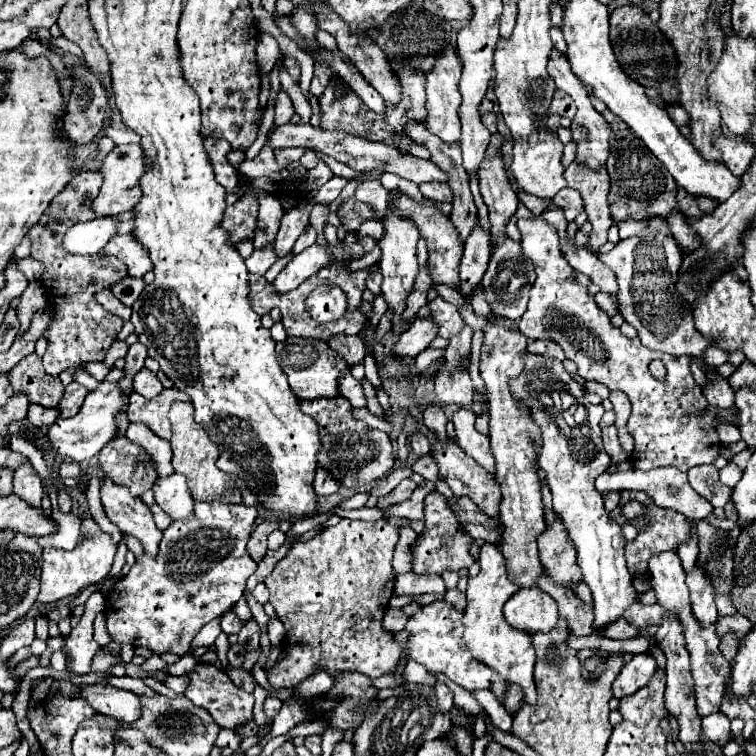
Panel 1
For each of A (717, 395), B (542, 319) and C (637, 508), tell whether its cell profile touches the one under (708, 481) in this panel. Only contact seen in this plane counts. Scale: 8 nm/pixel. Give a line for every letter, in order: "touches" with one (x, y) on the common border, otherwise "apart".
A: apart
B: touches (700, 464)
C: apart

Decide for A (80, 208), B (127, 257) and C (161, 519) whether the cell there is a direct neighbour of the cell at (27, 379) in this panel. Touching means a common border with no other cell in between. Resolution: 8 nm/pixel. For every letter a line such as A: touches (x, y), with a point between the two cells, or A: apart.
A: touches (46, 370)
B: apart
C: apart

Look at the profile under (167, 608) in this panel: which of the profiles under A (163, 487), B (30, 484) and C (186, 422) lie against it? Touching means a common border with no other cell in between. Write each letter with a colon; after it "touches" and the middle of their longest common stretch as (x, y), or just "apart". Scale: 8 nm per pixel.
A: touches (186, 518)
B: apart
C: touches (226, 503)

